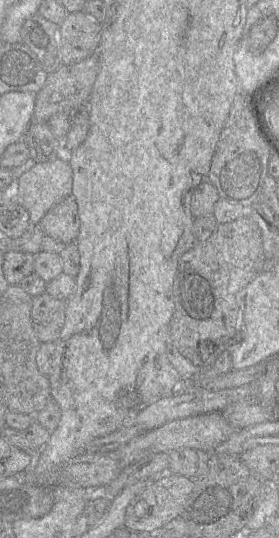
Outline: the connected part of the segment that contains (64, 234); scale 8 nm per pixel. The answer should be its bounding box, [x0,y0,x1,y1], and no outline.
[41,195,80,243]

